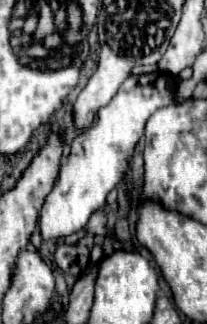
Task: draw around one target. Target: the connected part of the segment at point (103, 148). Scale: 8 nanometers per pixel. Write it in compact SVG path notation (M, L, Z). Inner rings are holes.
M154 71L148 75L130 75L114 99L96 113L92 127L84 129L70 143L70 155L66 157L56 187L46 197L40 211L40 235L44 241L58 239L80 231L90 215L106 205L106 195L124 179L130 167L130 159L136 151L140 137L144 135L146 119L162 105L178 103L176 81L170 73Z

